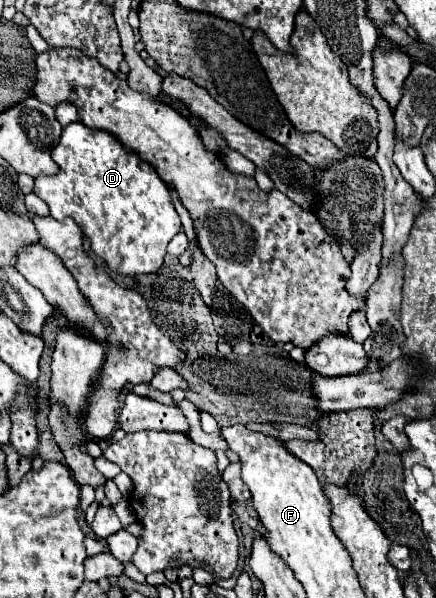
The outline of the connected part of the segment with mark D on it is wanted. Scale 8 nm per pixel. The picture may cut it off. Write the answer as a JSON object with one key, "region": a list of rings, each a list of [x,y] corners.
{"region":[[[72,122],[64,128],[58,146],[52,150],[52,158],[58,162],[60,172],[34,180],[34,194],[50,206],[50,216],[56,220],[72,218],[84,236],[90,238],[92,252],[102,258],[112,272],[128,276],[156,272],[162,266],[168,242],[182,230],[168,186],[160,180],[156,170],[130,150],[122,148],[112,134],[92,130],[82,122]]]}

